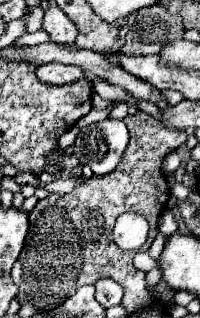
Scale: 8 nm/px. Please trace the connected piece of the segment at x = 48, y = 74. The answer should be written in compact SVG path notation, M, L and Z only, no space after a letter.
M46 63L44 67L36 69L36 77L40 83L48 85L64 85L76 79L84 79L84 73L76 65L62 65L62 63Z

